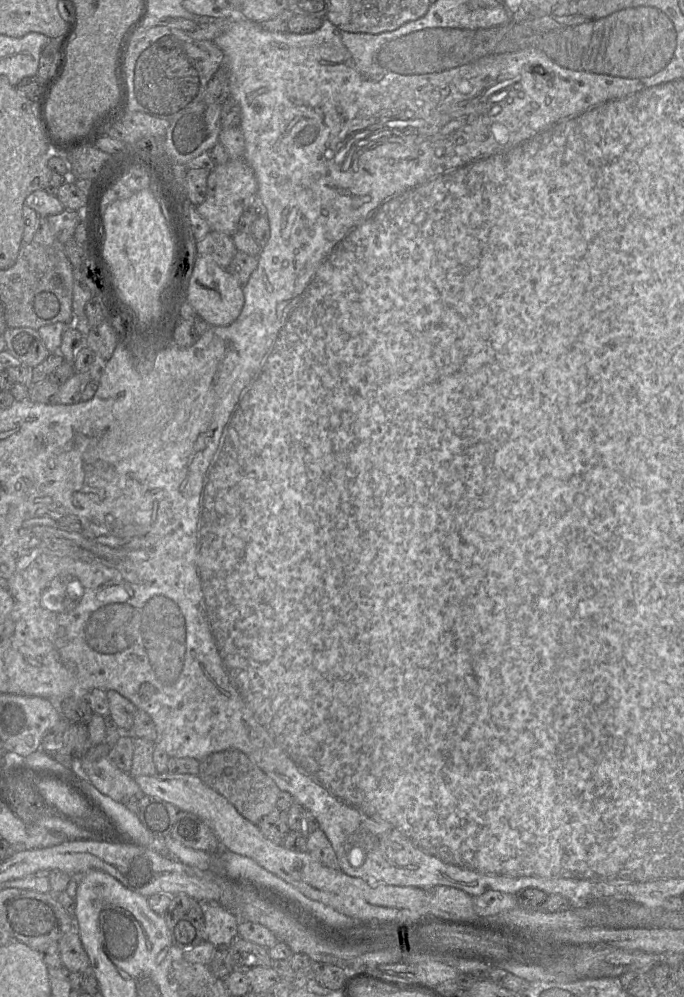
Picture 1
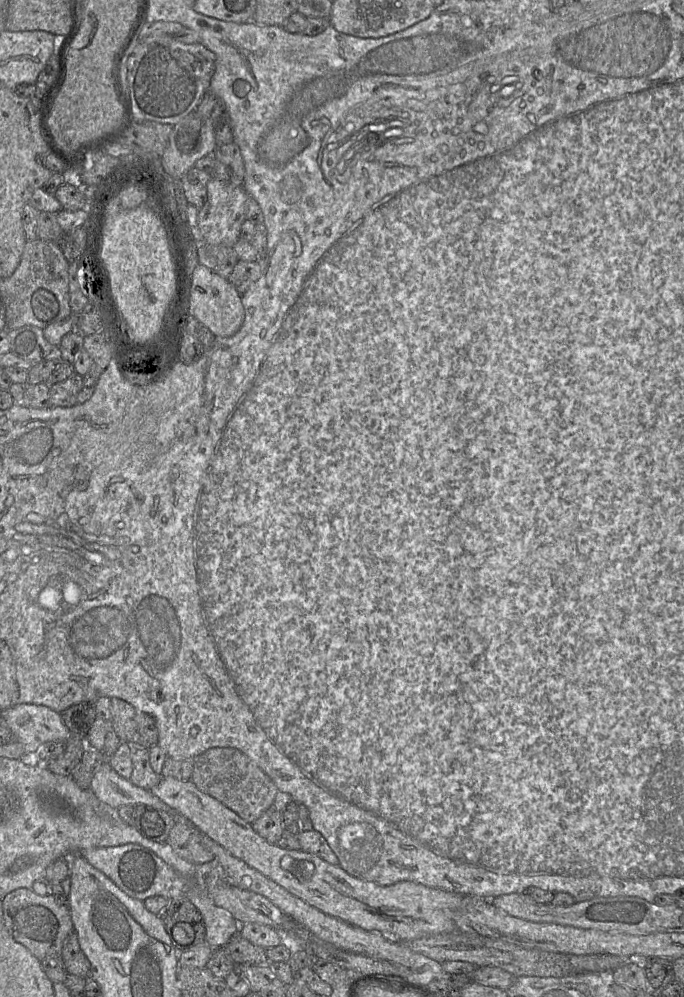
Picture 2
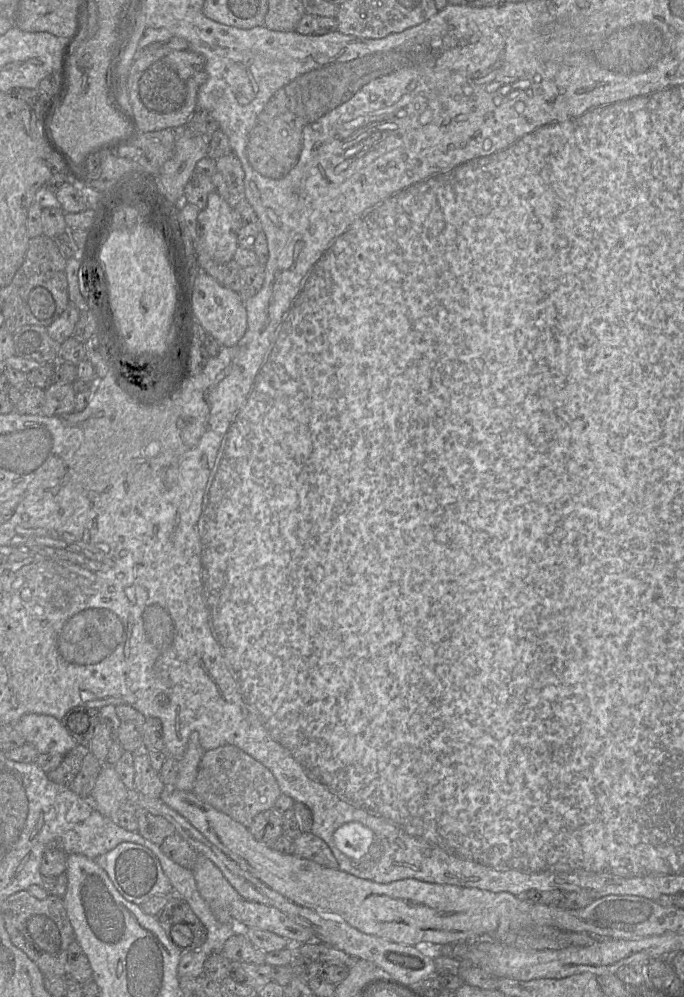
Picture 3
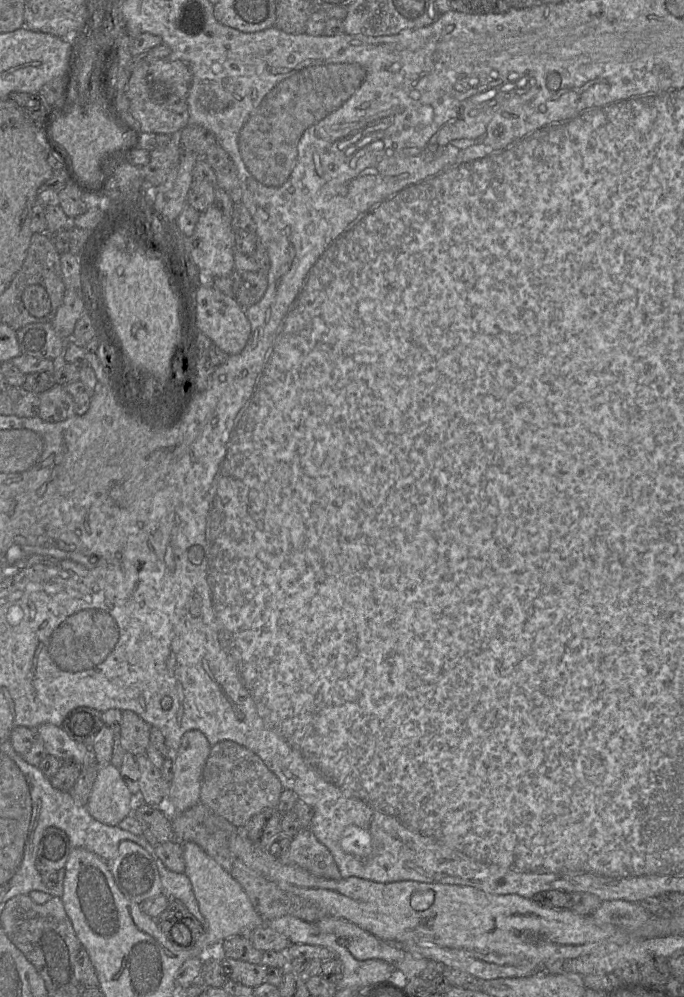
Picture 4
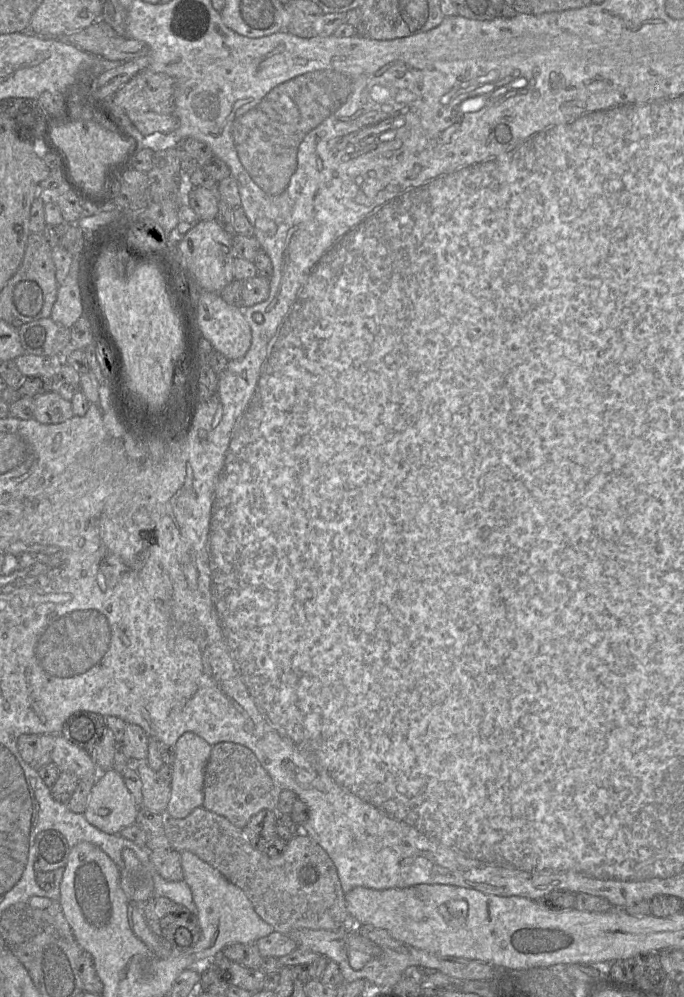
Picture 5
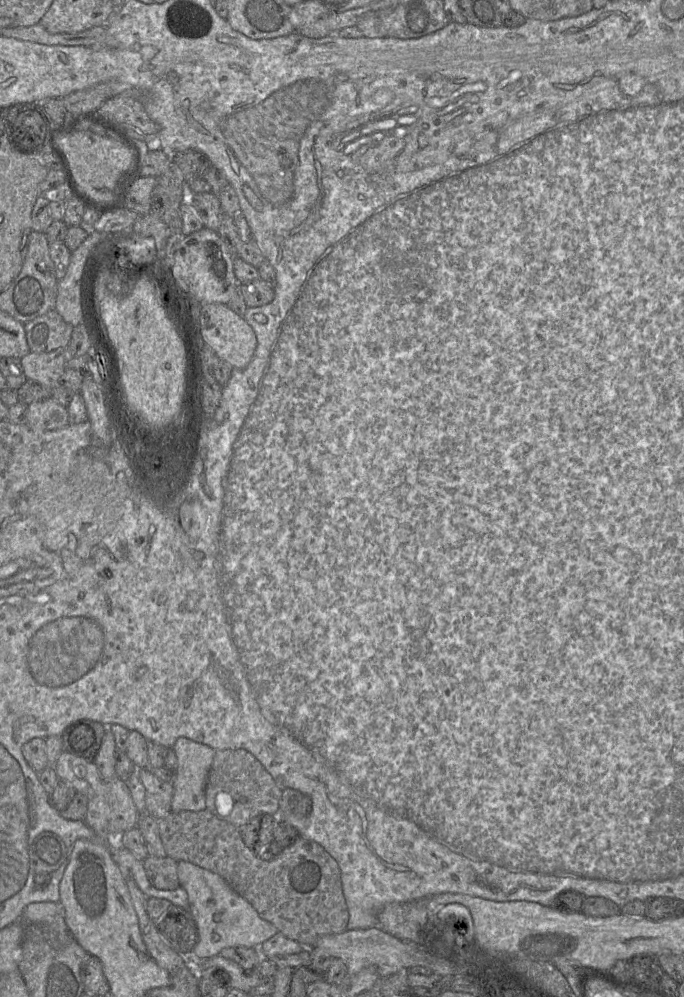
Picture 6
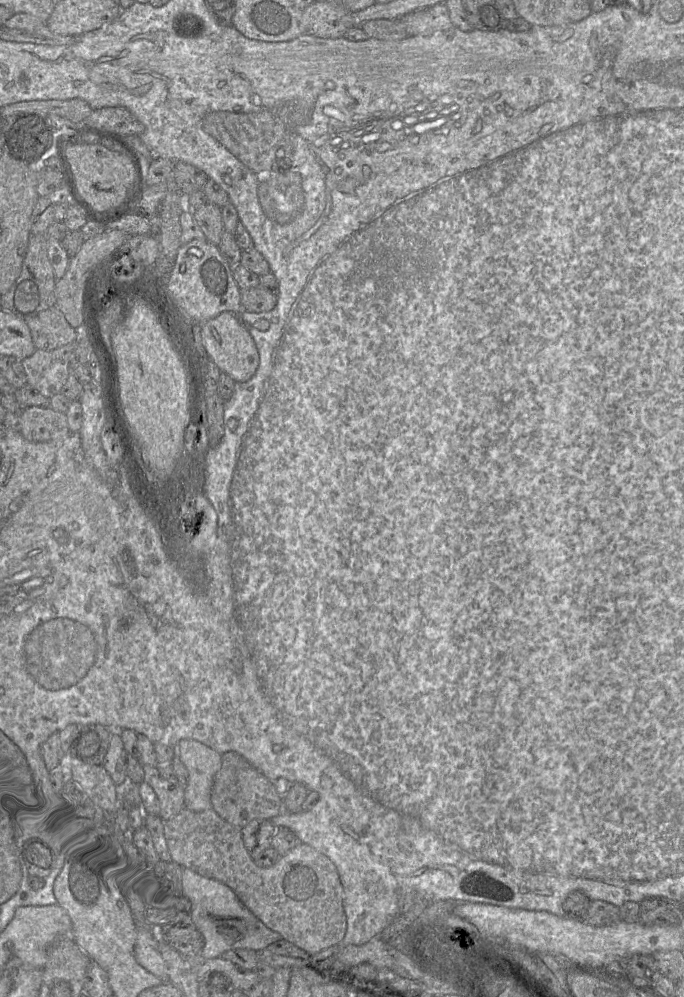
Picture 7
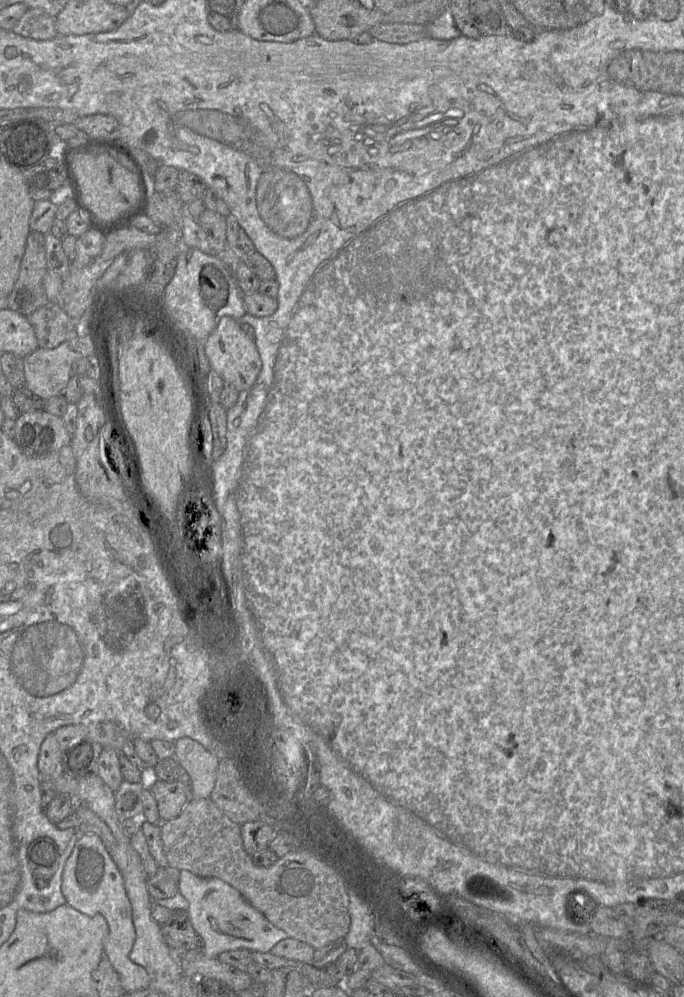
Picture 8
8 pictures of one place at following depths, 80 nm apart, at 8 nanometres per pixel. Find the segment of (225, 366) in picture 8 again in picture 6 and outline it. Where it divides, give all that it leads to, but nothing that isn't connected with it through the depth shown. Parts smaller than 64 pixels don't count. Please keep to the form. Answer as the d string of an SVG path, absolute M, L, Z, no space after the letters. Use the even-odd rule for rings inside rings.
M209 303L201 305L200 336L202 343L208 345L218 356L233 368L244 369L251 362L257 338L252 327L244 317L232 311L226 304Z

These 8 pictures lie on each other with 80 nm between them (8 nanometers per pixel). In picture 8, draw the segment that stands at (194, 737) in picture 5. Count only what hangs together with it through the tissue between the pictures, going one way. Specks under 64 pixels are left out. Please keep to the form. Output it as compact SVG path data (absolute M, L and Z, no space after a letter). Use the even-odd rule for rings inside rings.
M189 737L175 741L174 757L190 776L190 798L209 798L220 759Z

